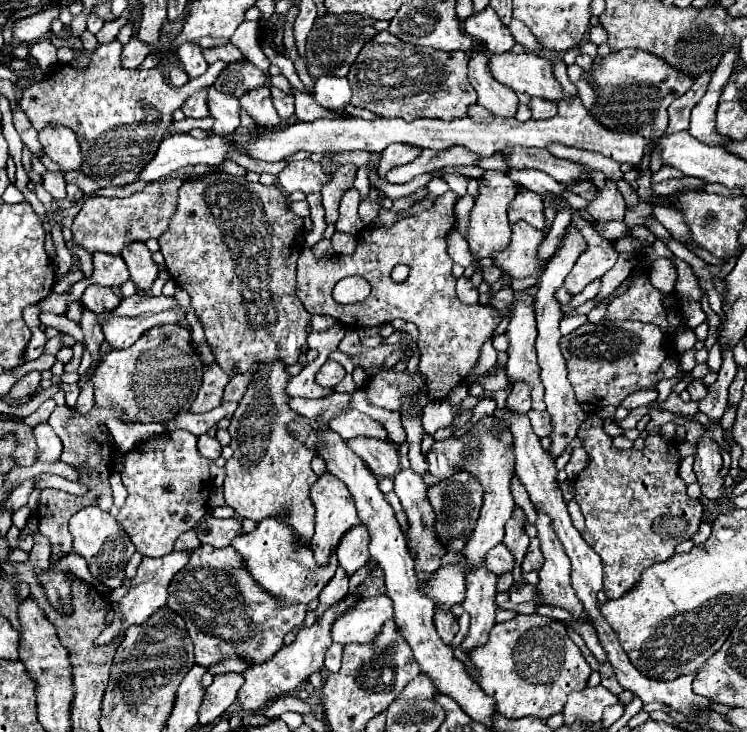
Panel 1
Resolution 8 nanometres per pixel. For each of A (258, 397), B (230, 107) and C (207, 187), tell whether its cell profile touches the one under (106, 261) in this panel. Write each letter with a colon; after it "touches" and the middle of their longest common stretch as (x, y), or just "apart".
A: apart
B: apart
C: apart

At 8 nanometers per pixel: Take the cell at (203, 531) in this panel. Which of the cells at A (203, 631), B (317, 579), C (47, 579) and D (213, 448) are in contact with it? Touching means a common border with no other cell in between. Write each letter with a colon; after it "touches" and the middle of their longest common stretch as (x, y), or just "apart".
A: touches (214, 546)
B: touches (237, 537)
C: apart
D: apart

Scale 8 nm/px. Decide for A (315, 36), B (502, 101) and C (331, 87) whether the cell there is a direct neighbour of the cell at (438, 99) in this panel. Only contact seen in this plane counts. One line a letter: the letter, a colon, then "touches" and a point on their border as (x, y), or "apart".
A: touches (359, 52)
B: touches (469, 79)
C: touches (350, 88)

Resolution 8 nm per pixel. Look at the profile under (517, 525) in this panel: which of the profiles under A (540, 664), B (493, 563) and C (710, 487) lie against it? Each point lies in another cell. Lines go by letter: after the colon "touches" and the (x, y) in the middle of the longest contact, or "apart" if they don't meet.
A: apart
B: touches (512, 554)
C: apart

